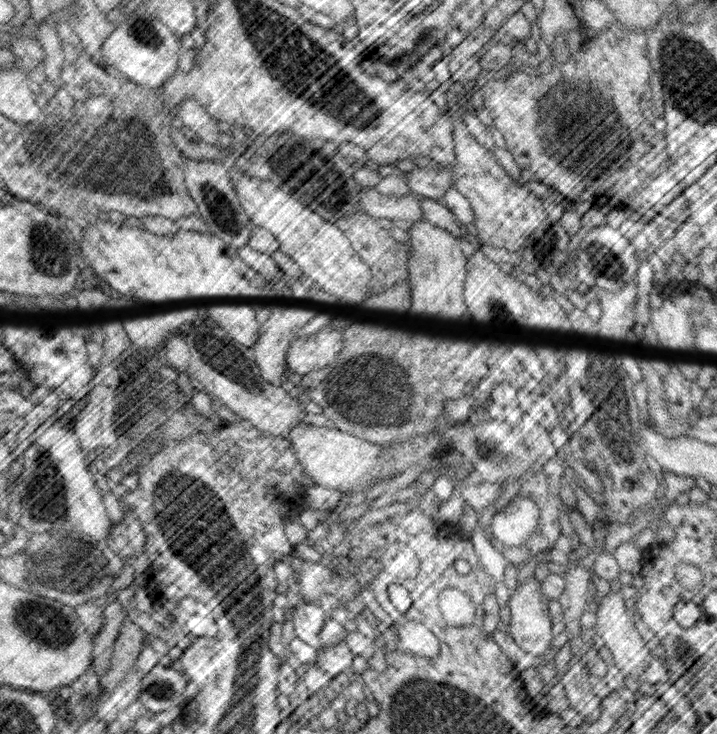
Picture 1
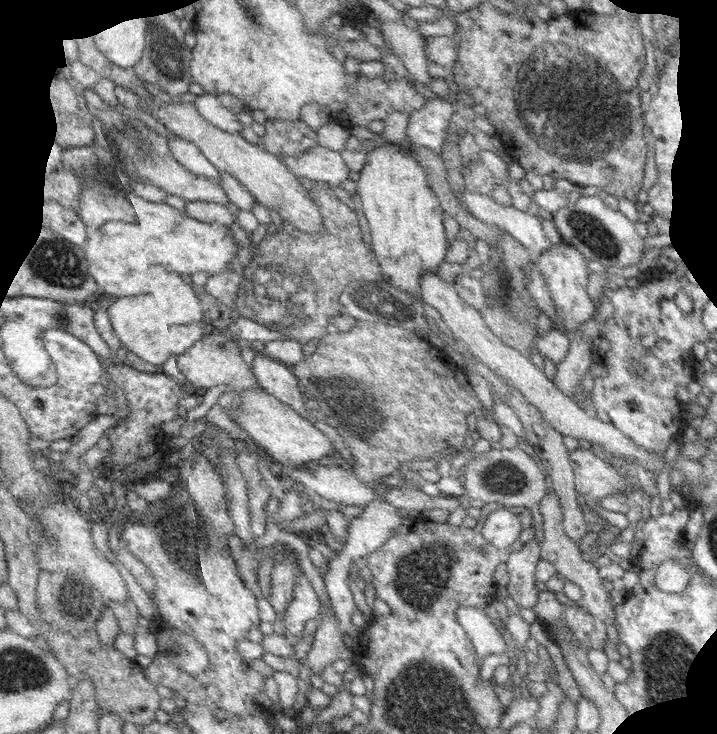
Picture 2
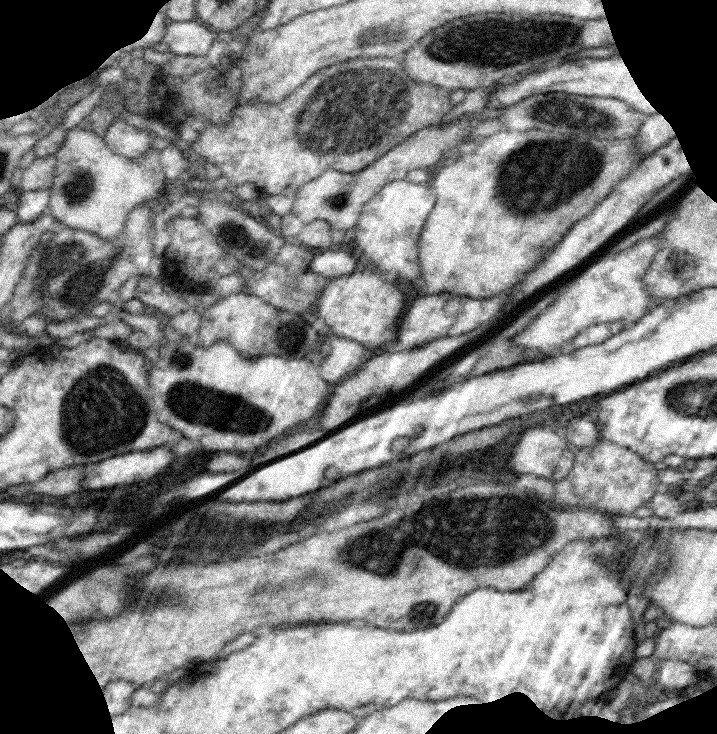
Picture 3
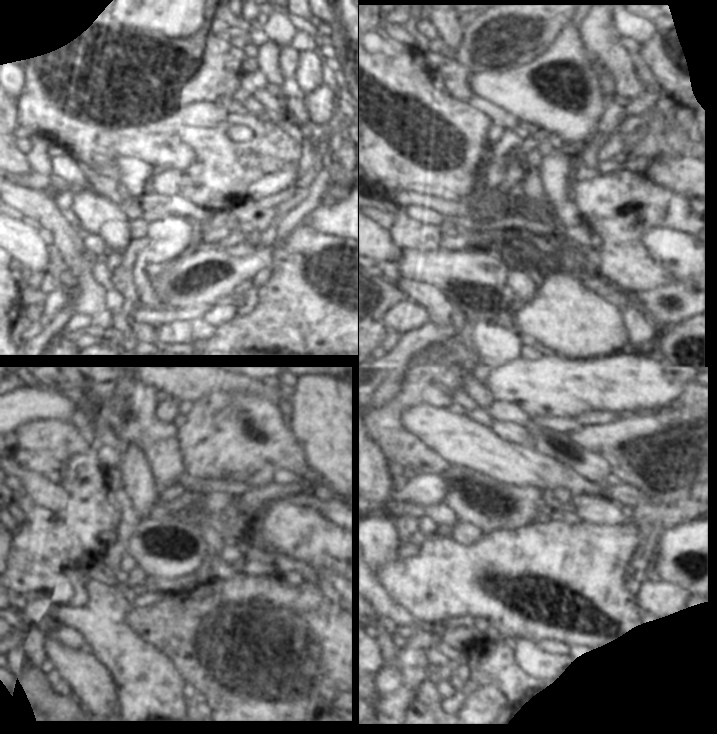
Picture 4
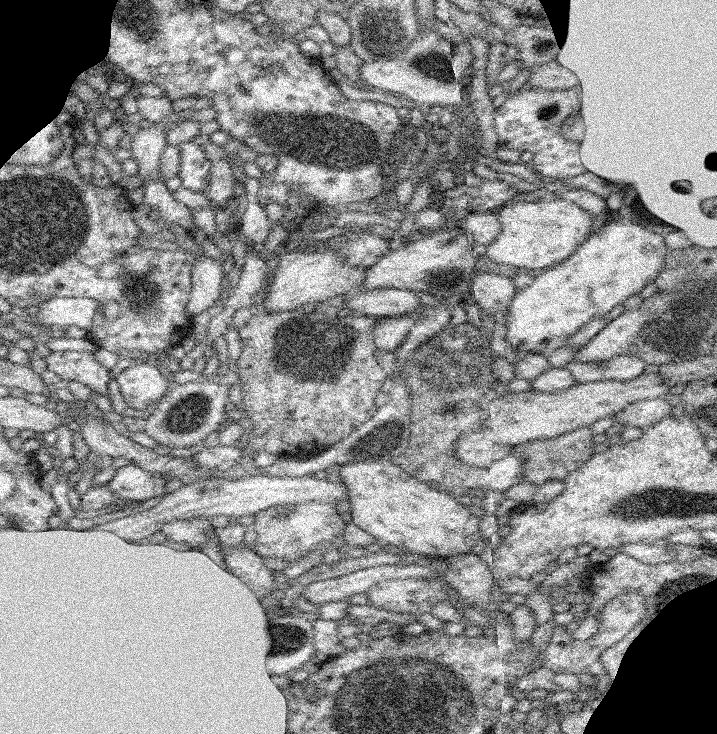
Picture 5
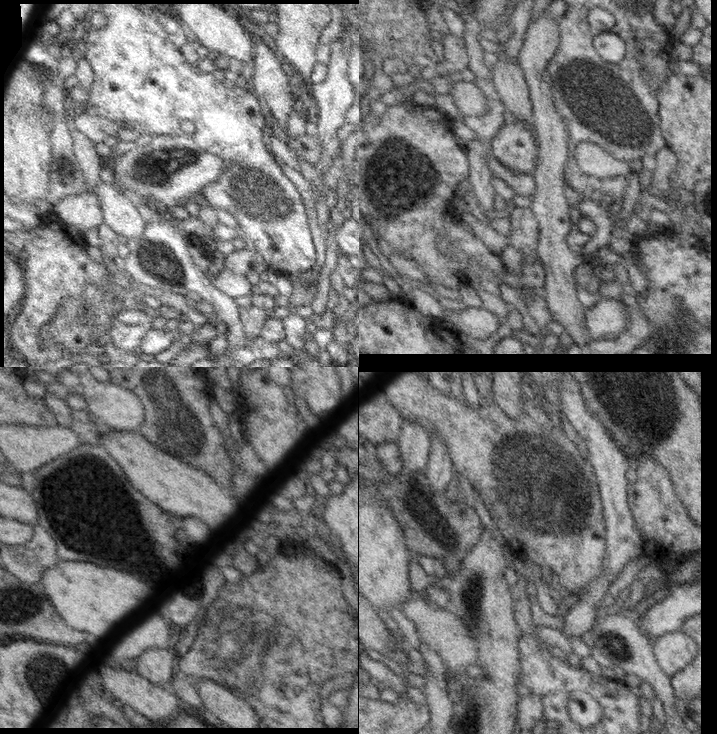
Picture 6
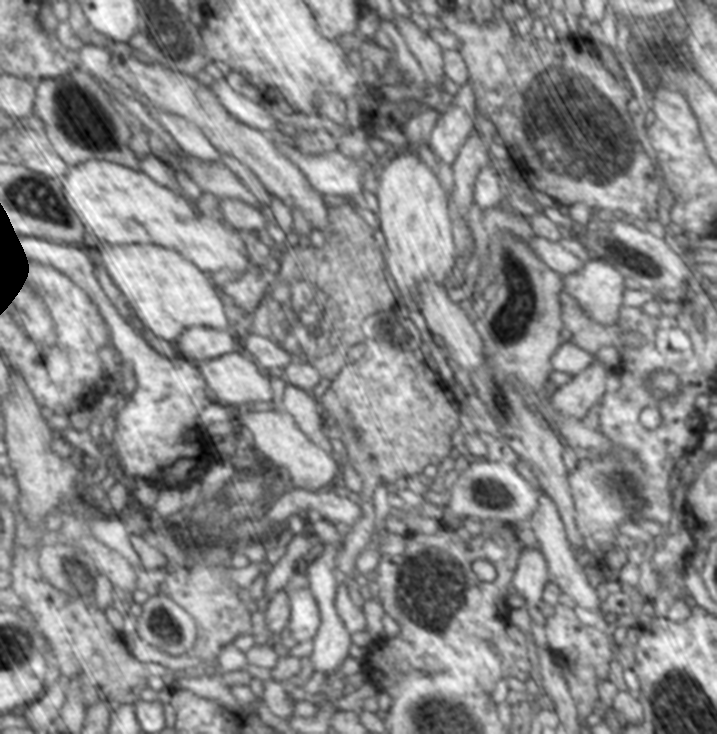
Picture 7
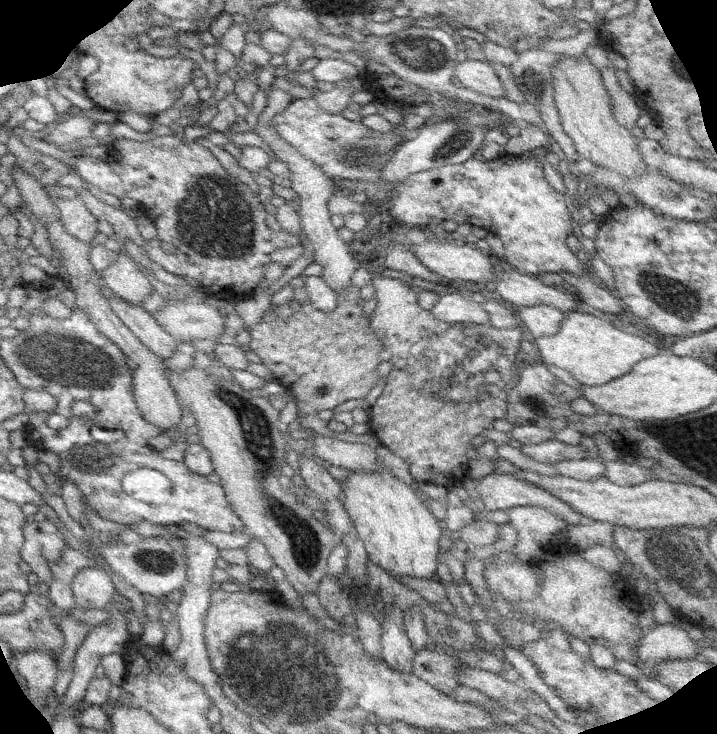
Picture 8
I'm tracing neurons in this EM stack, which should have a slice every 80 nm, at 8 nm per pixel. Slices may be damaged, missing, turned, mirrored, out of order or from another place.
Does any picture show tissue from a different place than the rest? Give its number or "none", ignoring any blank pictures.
3

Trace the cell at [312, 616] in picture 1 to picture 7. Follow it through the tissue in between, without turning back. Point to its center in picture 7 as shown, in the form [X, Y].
[306, 621]

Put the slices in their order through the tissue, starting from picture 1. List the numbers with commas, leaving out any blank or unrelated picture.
1, 4, 5, 2, 7, 8, 6

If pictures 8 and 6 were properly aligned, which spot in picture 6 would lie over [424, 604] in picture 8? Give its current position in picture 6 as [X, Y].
[368, 478]

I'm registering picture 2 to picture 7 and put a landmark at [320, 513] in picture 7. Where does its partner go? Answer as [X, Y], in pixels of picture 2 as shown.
[305, 486]

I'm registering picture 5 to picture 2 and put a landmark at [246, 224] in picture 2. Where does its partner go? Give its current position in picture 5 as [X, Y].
[535, 362]

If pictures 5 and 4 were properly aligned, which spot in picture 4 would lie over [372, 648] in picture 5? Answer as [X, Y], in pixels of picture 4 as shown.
[256, 578]

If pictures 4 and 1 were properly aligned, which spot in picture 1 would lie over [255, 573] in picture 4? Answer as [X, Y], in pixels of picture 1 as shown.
[550, 193]

